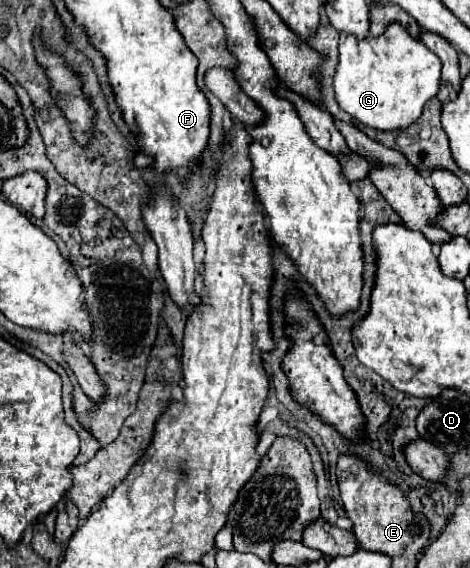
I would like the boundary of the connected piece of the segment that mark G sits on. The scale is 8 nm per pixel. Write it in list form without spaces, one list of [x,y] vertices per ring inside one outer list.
[[[393,24],[381,38],[365,38],[357,42],[355,38],[345,38],[345,42],[339,44],[339,66],[333,78],[335,98],[345,112],[349,112],[357,122],[363,122],[365,126],[373,126],[375,130],[393,132],[393,130],[405,130],[407,126],[415,124],[419,116],[423,114],[423,106],[435,98],[439,90],[439,74],[441,74],[441,62],[439,58],[429,52],[429,48],[423,42],[417,42],[407,30],[401,30],[401,26]]]

